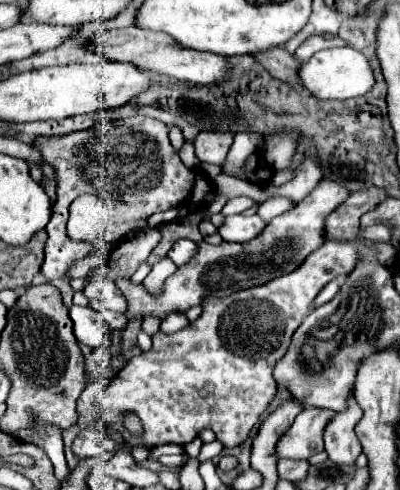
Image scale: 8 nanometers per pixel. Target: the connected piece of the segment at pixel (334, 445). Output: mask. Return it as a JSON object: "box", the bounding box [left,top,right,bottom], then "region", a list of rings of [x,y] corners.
{"box":[325,399,361,465],"region":[[[355,399],[349,401],[349,411],[343,411],[333,417],[325,427],[325,451],[329,459],[339,465],[355,465],[355,459],[361,455],[361,443],[353,431],[355,423],[361,419],[361,409]]]}

